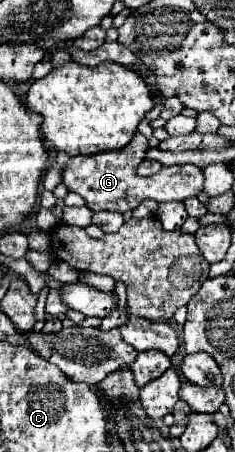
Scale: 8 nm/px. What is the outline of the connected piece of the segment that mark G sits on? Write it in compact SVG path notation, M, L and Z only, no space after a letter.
M135 134L129 144L117 151L101 152L93 156L73 156L63 172L63 184L71 192L83 196L91 210L109 210L109 212L127 212L135 210L135 202L155 200L155 202L169 202L169 200L187 200L197 196L203 190L203 170L193 164L183 166L167 166L155 176L139 178L137 174L139 164L144 160L145 150L149 148L147 138L143 134Z

